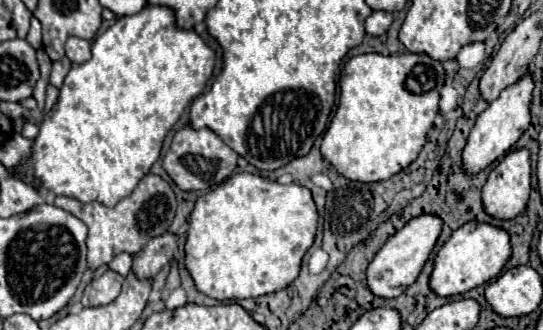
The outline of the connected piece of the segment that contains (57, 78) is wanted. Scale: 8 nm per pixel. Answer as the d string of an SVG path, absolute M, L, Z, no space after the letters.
M66 56L60 58L58 62L54 62L54 64L52 64L52 72L50 72L50 84L56 86L56 88L60 88L64 76L66 76L68 70L70 70L70 66L72 66L72 62L70 62Z

